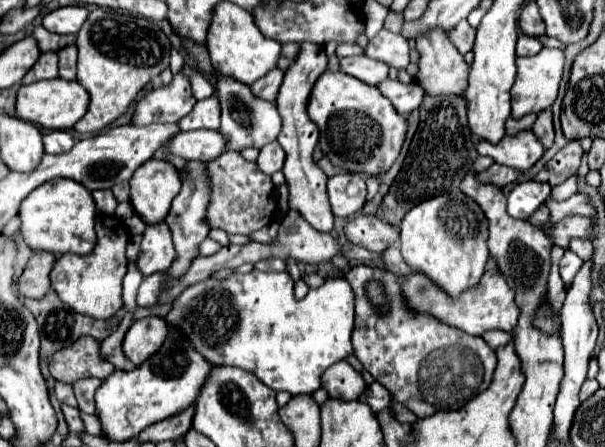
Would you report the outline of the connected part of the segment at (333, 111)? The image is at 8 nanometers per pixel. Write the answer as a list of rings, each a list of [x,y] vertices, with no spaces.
[[[325,71],[317,79],[309,99],[309,117],[319,125],[321,151],[337,169],[377,175],[379,179],[397,161],[409,125],[375,85],[367,85],[341,71]]]

